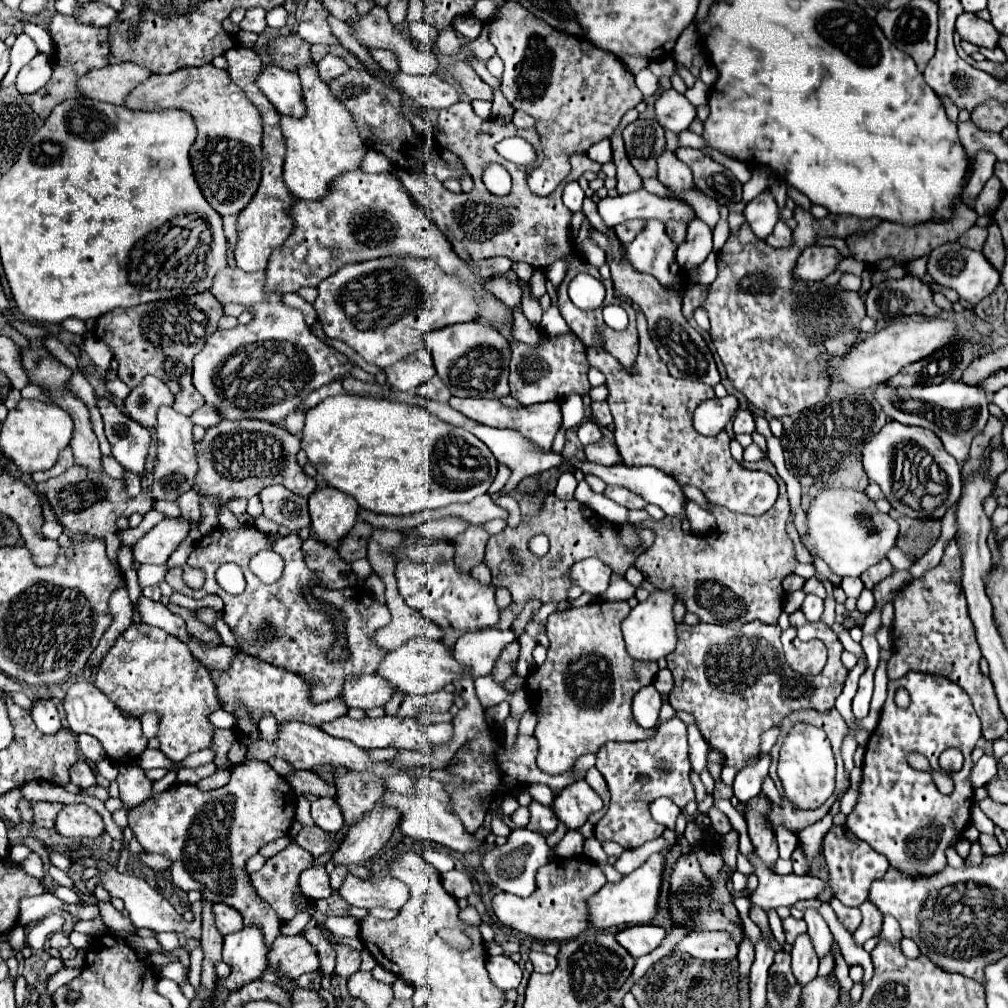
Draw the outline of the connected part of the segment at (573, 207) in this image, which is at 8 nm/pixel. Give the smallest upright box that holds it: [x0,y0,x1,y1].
[564,181,584,213]

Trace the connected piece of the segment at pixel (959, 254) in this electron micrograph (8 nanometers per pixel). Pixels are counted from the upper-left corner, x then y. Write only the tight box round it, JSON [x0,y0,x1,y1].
[928,243,1000,305]

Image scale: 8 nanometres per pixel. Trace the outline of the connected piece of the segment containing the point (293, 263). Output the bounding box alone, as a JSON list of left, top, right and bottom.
[266,171,514,323]

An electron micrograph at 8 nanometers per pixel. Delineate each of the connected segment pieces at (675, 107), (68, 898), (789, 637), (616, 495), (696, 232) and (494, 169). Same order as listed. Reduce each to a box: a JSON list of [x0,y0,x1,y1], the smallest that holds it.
[[656,89,696,133],[50,883,78,903],[782,627,826,675],[604,485,648,509],[678,219,712,269],[484,165,510,195]]

